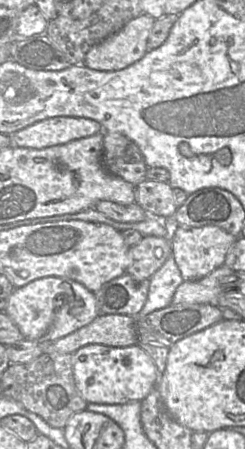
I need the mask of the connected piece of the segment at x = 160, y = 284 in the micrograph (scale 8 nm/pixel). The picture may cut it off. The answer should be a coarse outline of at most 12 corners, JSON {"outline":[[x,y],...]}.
{"outline":[[170,256],[149,279],[147,300],[136,317],[172,304],[183,281]]}

